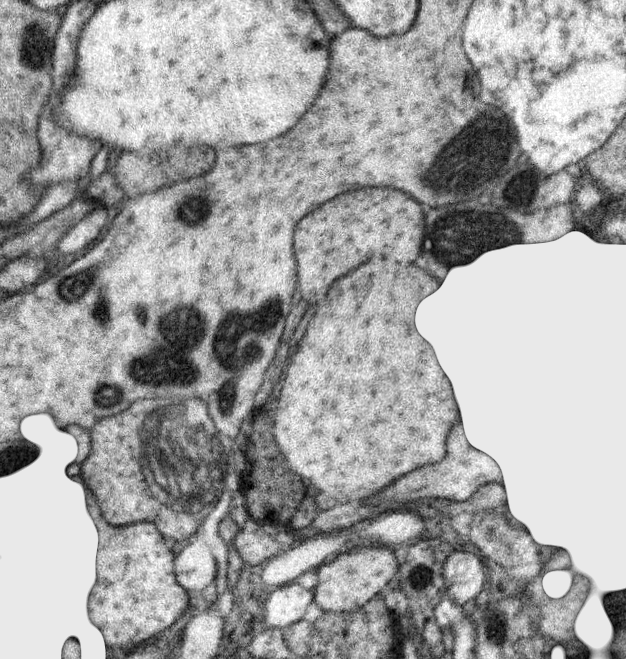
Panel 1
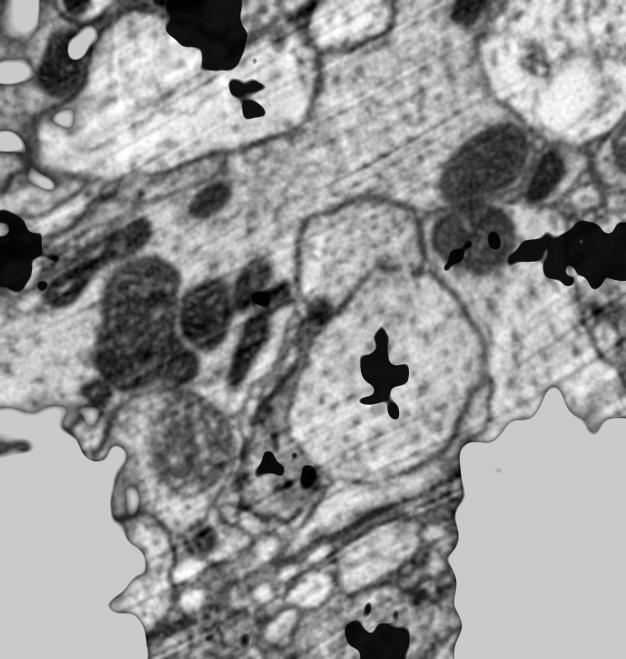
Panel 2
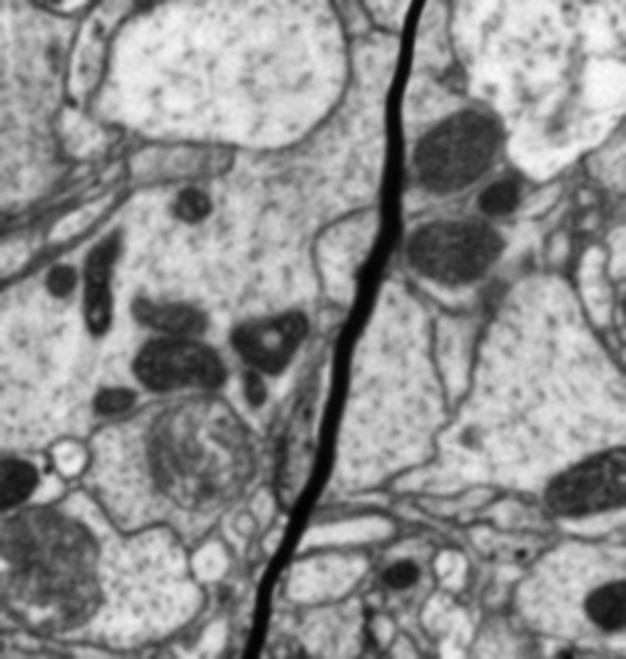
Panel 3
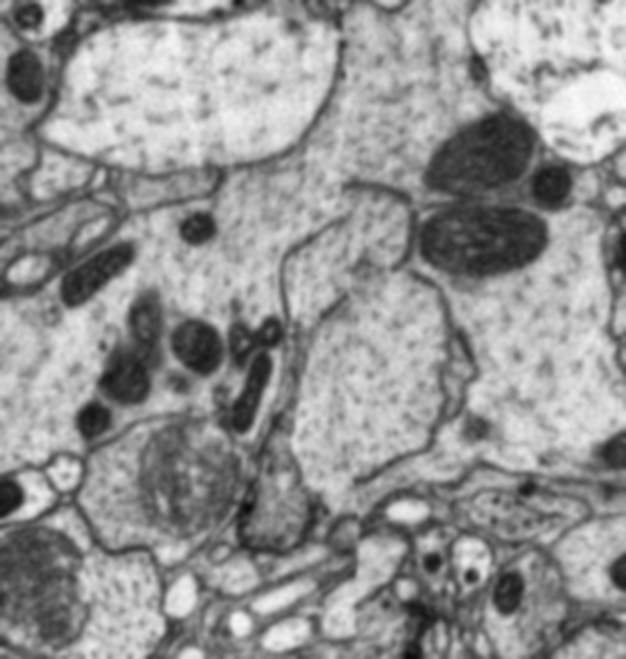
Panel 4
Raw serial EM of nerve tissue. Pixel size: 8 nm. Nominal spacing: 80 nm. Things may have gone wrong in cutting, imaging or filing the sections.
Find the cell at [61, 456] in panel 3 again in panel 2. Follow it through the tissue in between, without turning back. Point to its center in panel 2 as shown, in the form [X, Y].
[89, 434]

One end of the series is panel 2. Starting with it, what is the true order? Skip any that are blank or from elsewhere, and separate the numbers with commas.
2, 4, 1, 3

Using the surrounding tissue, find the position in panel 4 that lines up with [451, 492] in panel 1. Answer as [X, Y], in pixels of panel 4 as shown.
[447, 479]

